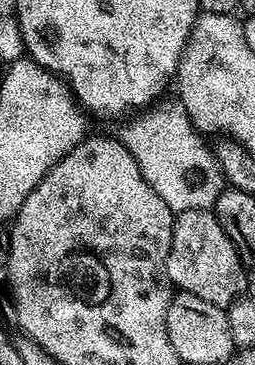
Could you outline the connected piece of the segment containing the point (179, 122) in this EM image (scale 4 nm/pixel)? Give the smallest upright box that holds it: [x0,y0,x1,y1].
[125,101,225,213]

